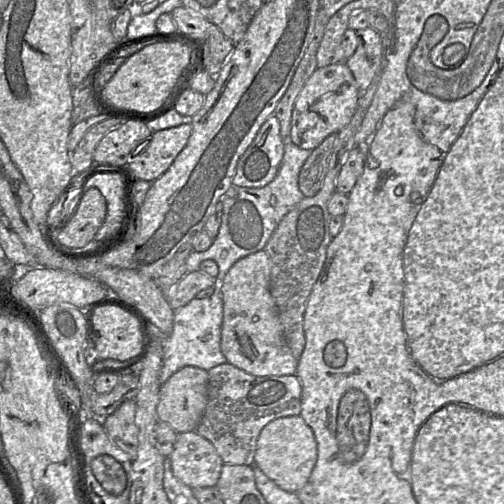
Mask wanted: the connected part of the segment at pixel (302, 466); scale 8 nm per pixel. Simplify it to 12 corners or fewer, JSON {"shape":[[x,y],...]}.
{"shape":[[300,415],[261,430],[254,465],[298,493],[316,461],[313,431]]}

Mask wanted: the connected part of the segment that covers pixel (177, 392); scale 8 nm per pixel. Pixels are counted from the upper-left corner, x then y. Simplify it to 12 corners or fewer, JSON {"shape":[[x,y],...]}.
{"shape":[[185,366],[161,385],[159,421],[195,431],[207,405],[208,371]]}

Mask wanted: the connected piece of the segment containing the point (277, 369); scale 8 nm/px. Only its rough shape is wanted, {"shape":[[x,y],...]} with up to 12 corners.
{"shape":[[264,249],[225,275],[221,351],[252,375],[292,375]]}

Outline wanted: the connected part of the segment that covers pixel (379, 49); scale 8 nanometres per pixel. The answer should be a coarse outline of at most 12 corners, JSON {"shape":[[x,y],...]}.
{"shape":[[356,33],[357,49],[344,63],[361,93],[382,69],[383,35]]}

